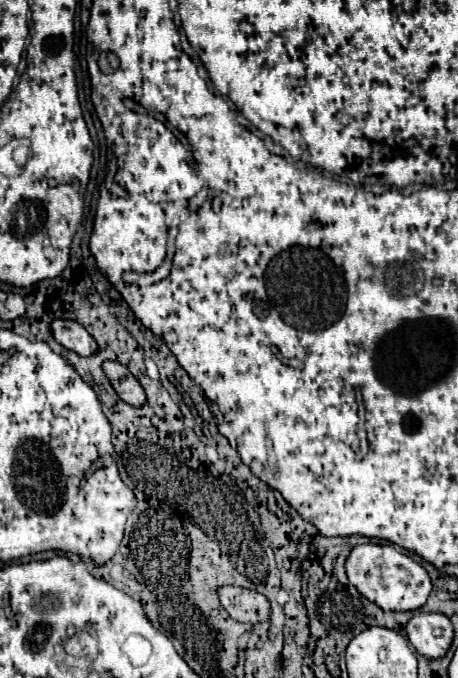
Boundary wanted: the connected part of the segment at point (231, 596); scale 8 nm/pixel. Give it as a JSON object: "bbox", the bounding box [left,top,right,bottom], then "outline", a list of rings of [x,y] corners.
{"bbox":[220,587,270,623],"outline":[[[222,587],[220,601],[236,621],[262,623],[270,619],[270,601],[258,591],[244,587]]]}

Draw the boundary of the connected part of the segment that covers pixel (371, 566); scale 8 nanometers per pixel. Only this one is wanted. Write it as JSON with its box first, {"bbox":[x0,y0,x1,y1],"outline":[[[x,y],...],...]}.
{"bbox":[346,545,432,611],"outline":[[[358,545],[346,559],[346,575],[350,583],[372,603],[384,611],[416,611],[420,609],[430,591],[432,583],[426,569],[412,561],[408,555],[396,551],[392,545]]]}

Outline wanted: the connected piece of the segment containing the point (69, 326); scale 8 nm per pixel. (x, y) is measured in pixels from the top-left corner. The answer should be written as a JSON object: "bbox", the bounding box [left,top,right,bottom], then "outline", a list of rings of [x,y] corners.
{"bbox":[52,319,98,355],"outline":[[[56,319],[52,323],[52,333],[54,339],[70,349],[76,351],[78,355],[94,355],[98,351],[98,343],[92,339],[92,335],[76,321],[68,321],[68,319]]]}

